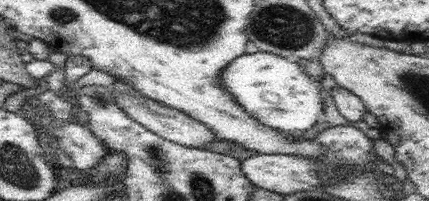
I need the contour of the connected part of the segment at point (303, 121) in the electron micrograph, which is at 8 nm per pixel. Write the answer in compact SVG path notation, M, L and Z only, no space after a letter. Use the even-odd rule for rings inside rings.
M264 51L251 55L243 54L223 69L220 82L247 115L265 127L277 129L281 133L308 131L323 119L321 83L313 80L299 61L289 61Z

